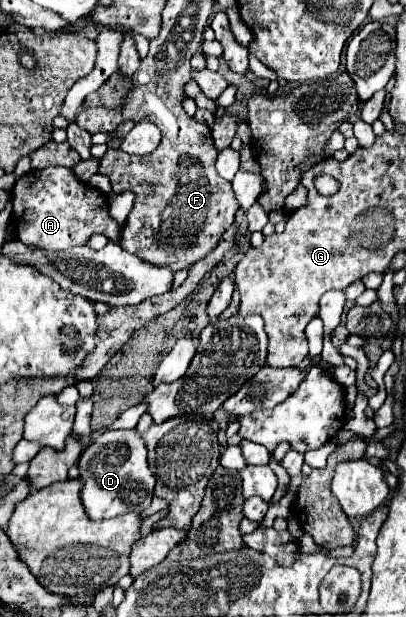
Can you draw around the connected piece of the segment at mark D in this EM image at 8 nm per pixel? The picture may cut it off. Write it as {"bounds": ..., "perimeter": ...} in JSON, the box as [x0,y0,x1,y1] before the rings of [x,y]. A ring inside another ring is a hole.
{"bounds":[78,429,156,519],"perimeter":[[[112,429],[86,447],[78,461],[84,479],[82,503],[90,519],[110,519],[130,511],[144,511],[154,495],[156,477],[148,467],[148,449],[136,429]]]}

